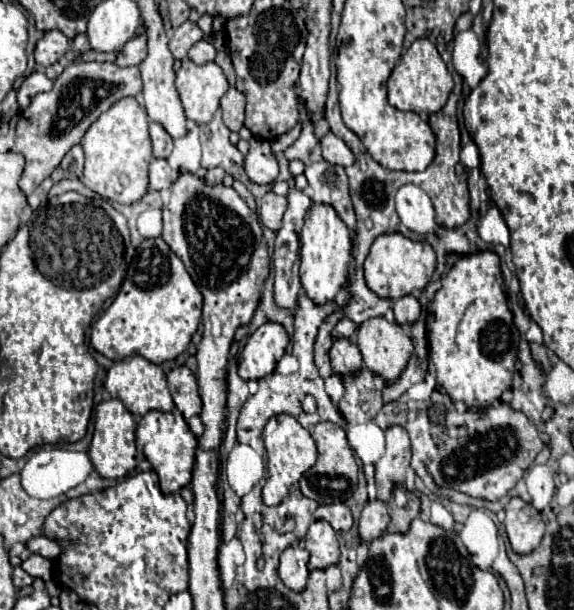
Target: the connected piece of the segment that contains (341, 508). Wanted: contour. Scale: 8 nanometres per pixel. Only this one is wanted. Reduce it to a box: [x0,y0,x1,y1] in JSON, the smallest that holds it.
[314,503,352,533]

